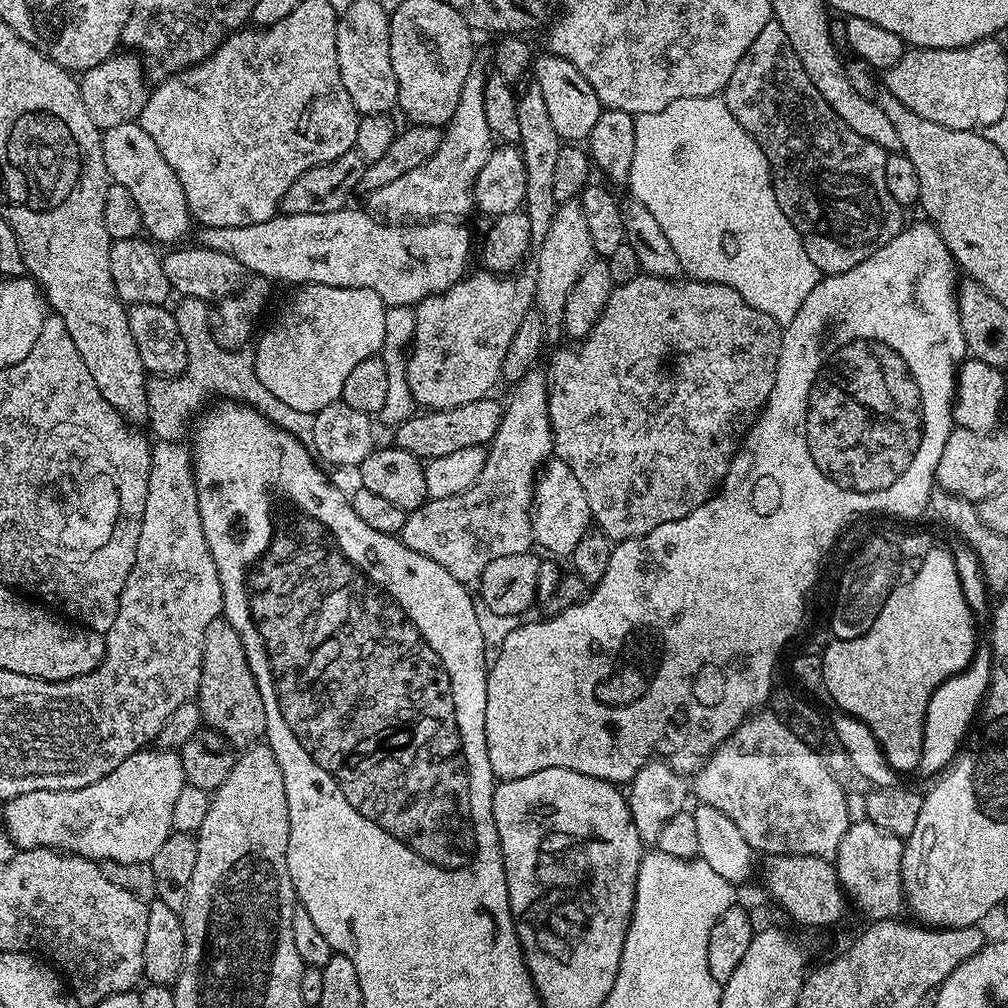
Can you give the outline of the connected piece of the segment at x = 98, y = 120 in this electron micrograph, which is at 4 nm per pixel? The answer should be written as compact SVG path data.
M113 54L98 66L87 68L78 80L82 102L86 102L86 110L90 110L90 118L94 118L94 126L101 130L139 121L148 101L150 88L146 83L141 57L136 54L120 55Z

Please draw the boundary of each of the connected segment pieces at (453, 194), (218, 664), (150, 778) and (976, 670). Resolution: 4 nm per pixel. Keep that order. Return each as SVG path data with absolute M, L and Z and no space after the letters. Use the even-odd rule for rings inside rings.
M473 66L470 74L466 74L466 86L462 86L462 98L458 98L458 106L454 110L451 120L448 121L442 132L442 139L438 150L423 160L414 170L406 170L402 178L394 178L390 186L382 186L376 192L367 197L367 207L373 213L387 218L392 222L423 222L433 218L464 218L468 211L473 211L474 201L472 198L472 187L478 176L478 170L486 166L486 158L490 158L494 147L494 137L486 120L484 109L484 81L486 72L480 66Z
M226 619L210 622L204 632L202 678L195 699L200 706L201 721L209 729L219 732L233 749L246 749L266 733L266 706L262 706L258 682L254 674L250 674L250 662L246 662L246 650L242 638L238 638L238 630L234 630Z
M141 750L134 754L130 754L130 758L126 758L126 762L121 762L119 766L114 766L114 770L110 770L110 774L106 778L102 778L98 782L90 782L90 786L71 788L70 790L34 790L30 794L15 796L12 800L7 801L7 803L3 805L3 835L7 836L9 840L14 841L19 848L55 848L59 851L67 852L69 856L81 856L87 860L94 860L97 862L101 860L113 860L114 862L122 862L123 864L149 863L154 858L154 854L158 854L158 849L162 846L162 842L166 842L168 835L174 831L173 820L175 803L178 802L178 796L186 785L179 751L152 751L153 750Z
M986 642L977 643L971 662L963 672L956 673L931 696L923 730L922 755L917 771L930 776L941 773L957 756L965 739L965 732L975 719L987 695L992 674L992 650Z

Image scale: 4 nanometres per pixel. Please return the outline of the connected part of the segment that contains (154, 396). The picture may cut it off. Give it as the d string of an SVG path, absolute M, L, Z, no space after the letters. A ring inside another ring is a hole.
M186 296L181 297L178 302L176 308L173 307L172 313L178 325L178 332L182 335L183 342L186 343L186 370L182 374L172 377L151 375L147 382L148 418L146 422L153 432L151 432L151 435L159 441L177 441L186 426L187 418L207 400L210 392L226 394L228 396L225 397L229 399L253 406L264 406L260 404L270 400L268 392L261 391L261 384L255 370L255 351L248 346L237 350L229 350L215 340L213 331L212 334L210 332L210 320L208 318L208 308L210 306L207 301Z

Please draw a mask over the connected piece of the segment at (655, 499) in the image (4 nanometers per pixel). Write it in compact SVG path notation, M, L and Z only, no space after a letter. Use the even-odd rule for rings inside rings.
M636 274L633 280L628 280L625 284L617 283L613 287L598 322L590 330L590 334L579 341L580 348L560 348L553 354L552 361L546 367L546 375L554 456L555 459L566 462L570 470L574 470L574 478L578 478L578 483L586 493L586 502L590 502L595 527L609 540L639 540L650 534L650 530L662 526L662 522L686 518L686 514L698 510L698 506L716 495L737 450L743 444L752 424L760 417L761 409L774 390L781 335L782 325L774 322L770 314L762 314L762 310L750 306L746 298L742 298L742 294L738 294L738 290L730 286L695 278L663 280L660 277Z

